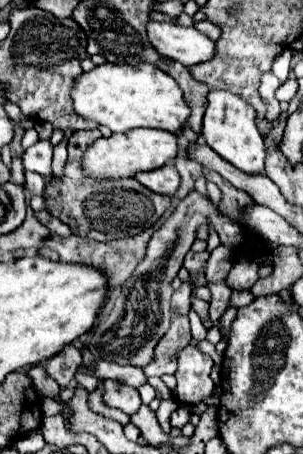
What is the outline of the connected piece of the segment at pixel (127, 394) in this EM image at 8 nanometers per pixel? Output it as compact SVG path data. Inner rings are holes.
M106 380L106 392L104 392L104 402L108 406L114 406L114 408L120 408L122 412L126 412L128 416L136 414L138 408L142 406L142 400L140 400L140 394L136 388L130 388L130 386L124 386L116 380Z

